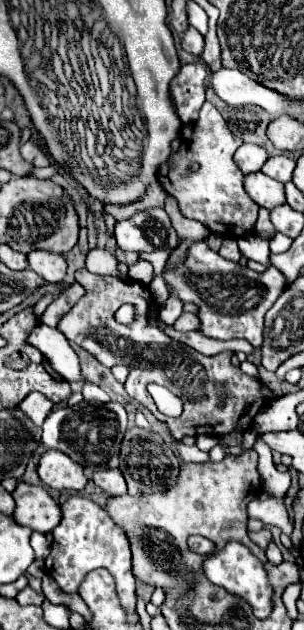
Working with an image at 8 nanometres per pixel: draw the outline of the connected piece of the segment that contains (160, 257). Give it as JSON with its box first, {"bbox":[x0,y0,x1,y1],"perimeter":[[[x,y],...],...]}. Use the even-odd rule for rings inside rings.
{"bbox":[139,250,172,278],"perimeter":[[[156,250],[150,253],[141,253],[139,254],[139,258],[145,258],[149,261],[154,267],[153,278],[158,274],[162,274],[165,268],[165,263],[167,258],[171,254],[172,250]]]}

